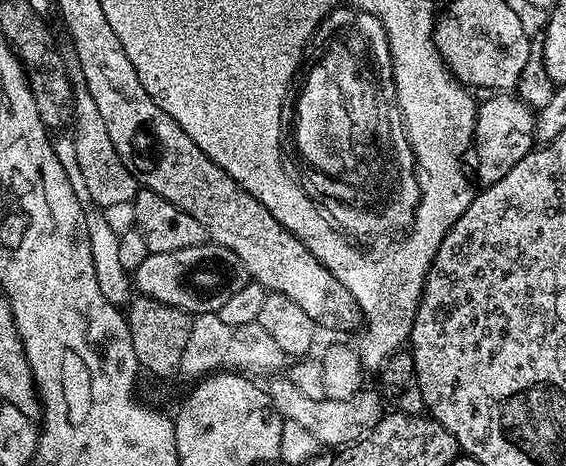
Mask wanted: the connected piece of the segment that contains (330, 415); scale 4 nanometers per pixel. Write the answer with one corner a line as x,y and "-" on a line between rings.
286,377
272,379
275,380
272,381
271,387
266,388
266,393
271,399
274,414
283,419
294,421
297,425
302,425
307,432
313,433
313,437
317,437
317,441
324,448
340,449
357,442
360,436
377,426
385,414
384,400
378,394
375,396
370,389
359,391
353,397
347,398
346,401
333,401
332,399
317,401
302,395
294,387
293,381
289,381

